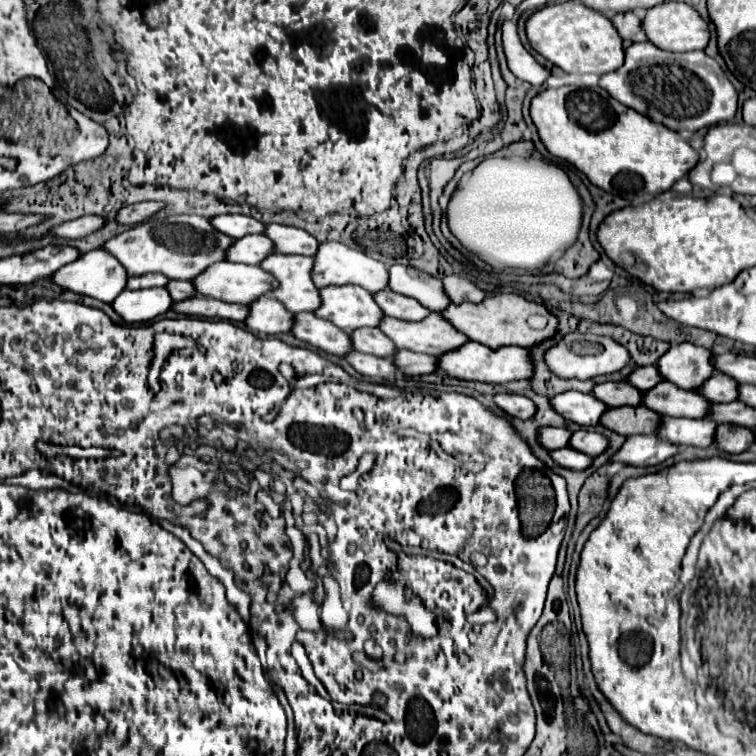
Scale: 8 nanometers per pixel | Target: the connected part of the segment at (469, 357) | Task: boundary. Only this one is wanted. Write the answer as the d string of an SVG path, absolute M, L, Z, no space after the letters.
M465 342L463 346L445 352L437 358L437 368L445 372L451 378L459 380L475 380L475 382L491 382L491 384L505 384L511 380L527 380L531 378L531 360L527 348L521 346L501 346L501 348L489 348L479 342Z

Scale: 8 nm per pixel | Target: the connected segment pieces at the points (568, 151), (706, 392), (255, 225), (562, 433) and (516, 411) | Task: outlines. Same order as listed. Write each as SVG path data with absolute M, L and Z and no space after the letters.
M599 86L547 88L531 100L529 114L549 154L577 166L601 190L631 202L669 190L699 162L699 154L677 132L625 108Z
M715 372L699 388L695 388L695 392L709 402L731 402L735 400L735 388L737 388L735 380L731 380L729 376L723 376L721 372Z
M221 214L221 216L209 218L209 222L217 232L223 232L231 238L263 232L263 222L259 222L251 216L243 216L243 214Z
M543 426L537 430L537 440L543 448L565 448L571 432L567 428L555 428L555 426Z
M495 394L493 400L505 414L521 418L521 420L529 420L535 414L535 404L525 396L519 396L519 394Z

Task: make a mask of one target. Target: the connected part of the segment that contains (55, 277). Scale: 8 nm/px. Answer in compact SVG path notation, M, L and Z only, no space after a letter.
M91 250L81 254L79 260L53 272L49 280L59 288L109 304L121 290L125 290L127 274L109 252Z

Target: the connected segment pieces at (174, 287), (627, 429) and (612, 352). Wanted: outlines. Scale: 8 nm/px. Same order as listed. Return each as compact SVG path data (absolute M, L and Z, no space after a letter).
M169 280L165 288L167 288L167 292L169 292L169 296L171 296L173 302L179 302L179 300L185 300L185 298L191 298L191 296L197 296L193 284L183 282L183 280Z
M619 406L619 408L607 408L599 424L621 436L655 434L655 430L659 428L659 418L661 416L657 412L651 412L643 406Z
M569 332L561 340L557 340L551 348L545 350L543 356L547 368L559 376L559 378L579 378L579 380L589 380L591 376L601 376L601 374L611 374L621 370L631 358L627 358L627 352L621 344L607 336L595 336L595 334L581 334L581 332Z

